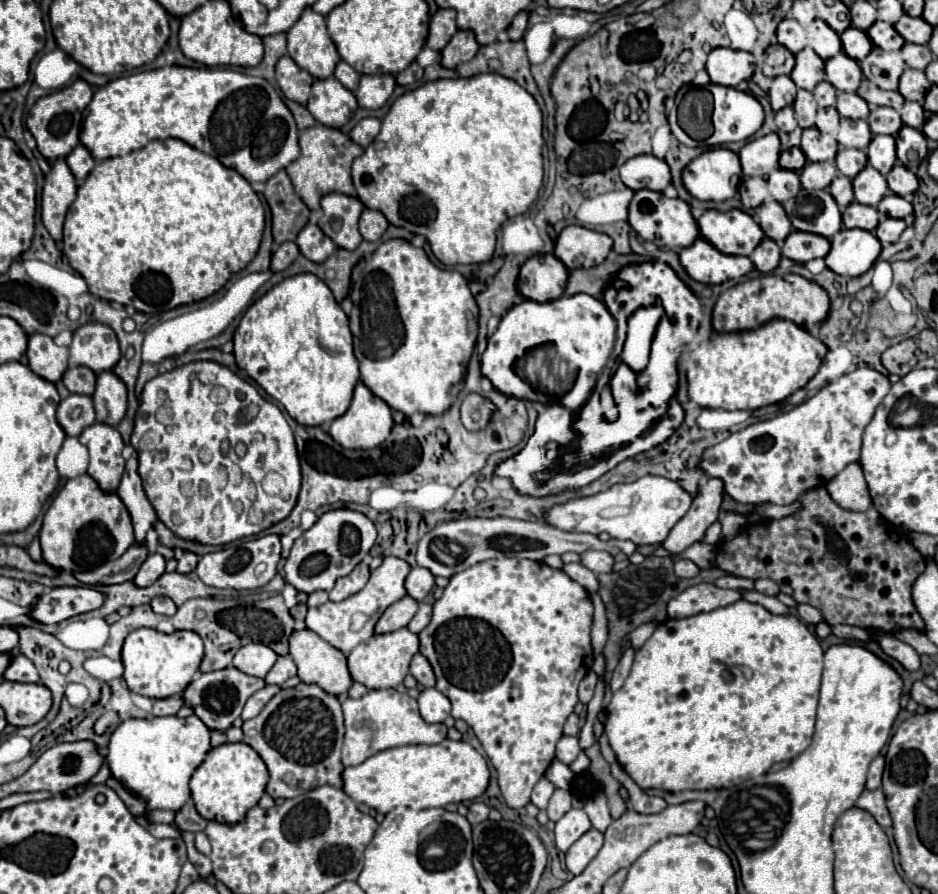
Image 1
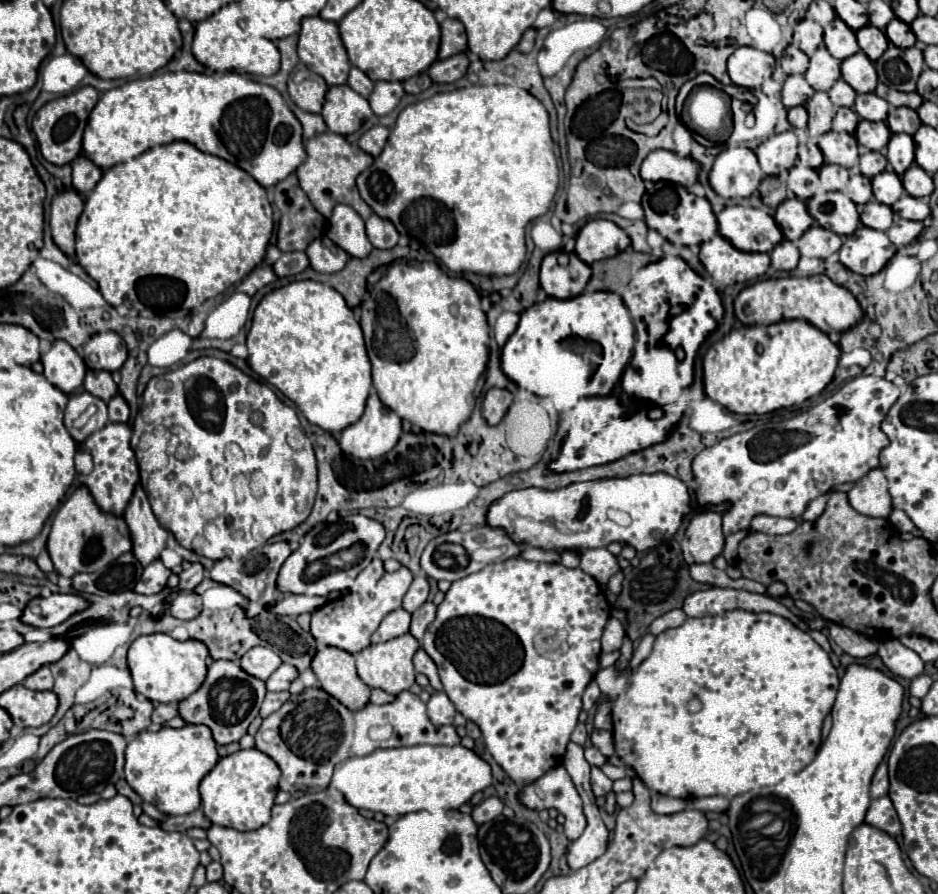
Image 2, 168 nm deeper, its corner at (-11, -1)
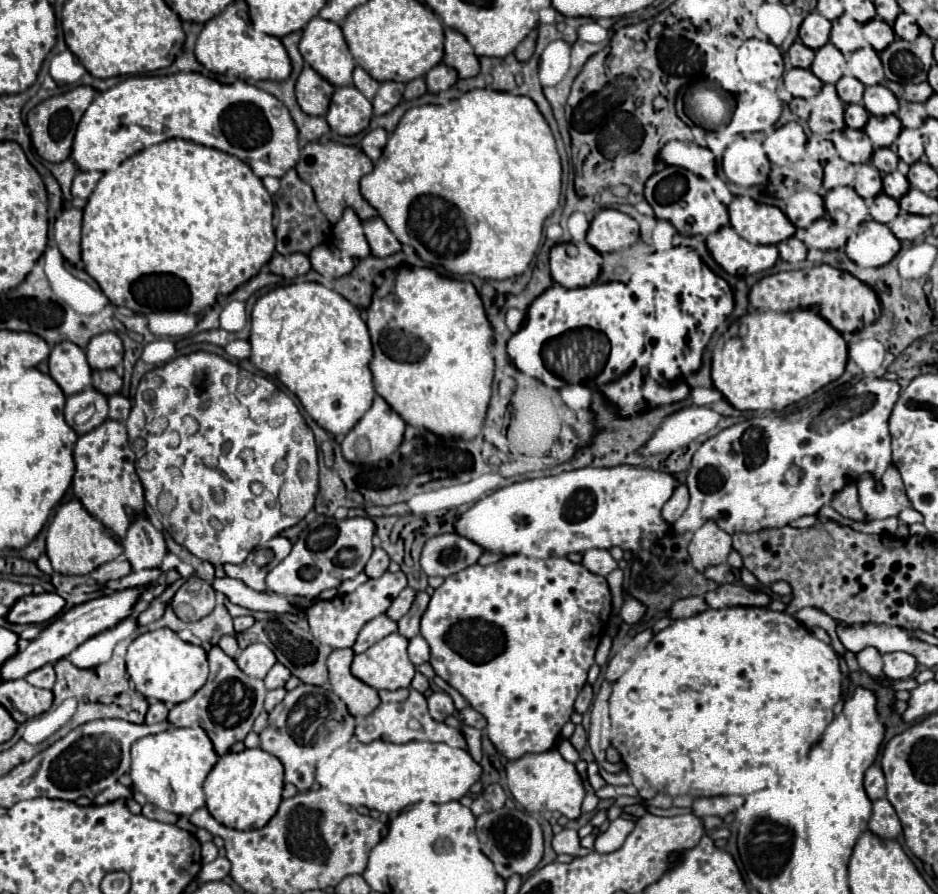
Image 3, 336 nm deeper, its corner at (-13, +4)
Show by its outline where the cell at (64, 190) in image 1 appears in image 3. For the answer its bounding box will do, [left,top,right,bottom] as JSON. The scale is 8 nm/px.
[54,208,82,262]

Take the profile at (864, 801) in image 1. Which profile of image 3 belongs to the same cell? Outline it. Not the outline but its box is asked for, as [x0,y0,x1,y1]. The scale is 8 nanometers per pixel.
[868,798,902,840]

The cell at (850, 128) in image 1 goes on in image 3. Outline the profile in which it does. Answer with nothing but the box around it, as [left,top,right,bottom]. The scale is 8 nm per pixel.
[864,114,902,146]

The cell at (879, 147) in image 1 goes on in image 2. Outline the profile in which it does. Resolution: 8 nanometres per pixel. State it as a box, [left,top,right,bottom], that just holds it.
[888,135,914,173]

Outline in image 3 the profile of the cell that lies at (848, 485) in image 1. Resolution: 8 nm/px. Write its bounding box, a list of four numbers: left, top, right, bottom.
[858,466,910,520]

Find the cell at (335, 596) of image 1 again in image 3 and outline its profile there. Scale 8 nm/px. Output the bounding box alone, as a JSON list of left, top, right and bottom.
[364,548,390,578]

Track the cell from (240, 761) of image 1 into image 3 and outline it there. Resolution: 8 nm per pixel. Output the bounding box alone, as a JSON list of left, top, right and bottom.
[204,748,284,830]

